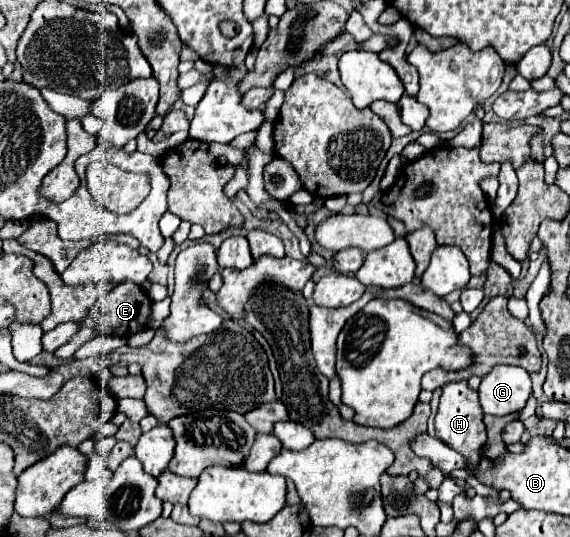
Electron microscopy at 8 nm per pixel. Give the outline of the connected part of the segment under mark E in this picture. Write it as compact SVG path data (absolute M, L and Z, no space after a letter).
M122 282L120 286L116 286L114 290L110 290L108 294L100 296L96 300L96 304L92 306L92 310L88 310L86 318L80 320L80 328L78 332L64 344L60 346L54 356L60 360L70 360L72 354L88 340L100 336L100 334L114 334L114 336L130 336L134 332L140 332L146 328L146 322L150 318L150 304L152 300L148 298L146 292L140 290L140 286L132 286L132 282Z

